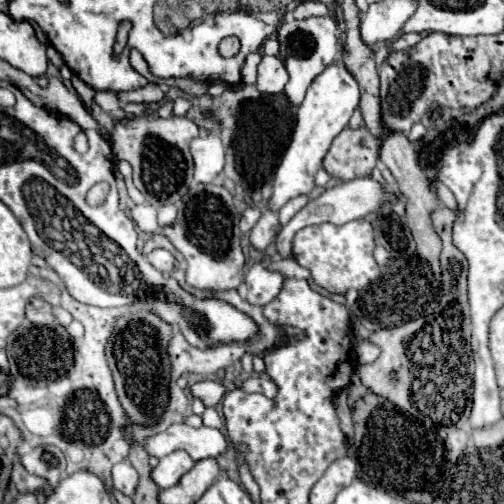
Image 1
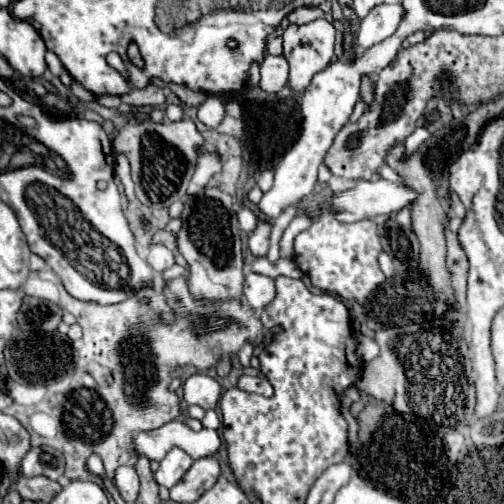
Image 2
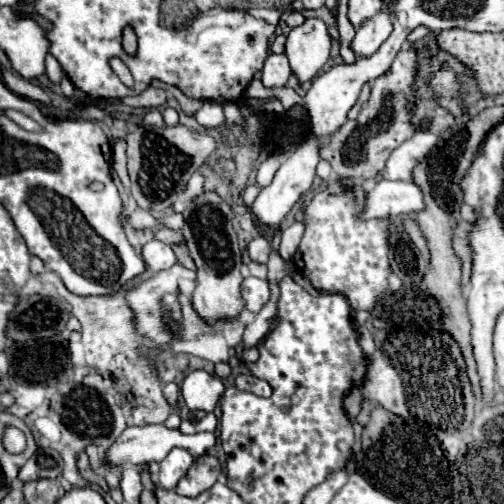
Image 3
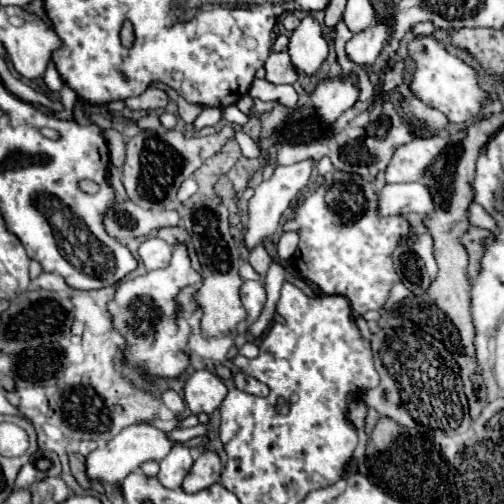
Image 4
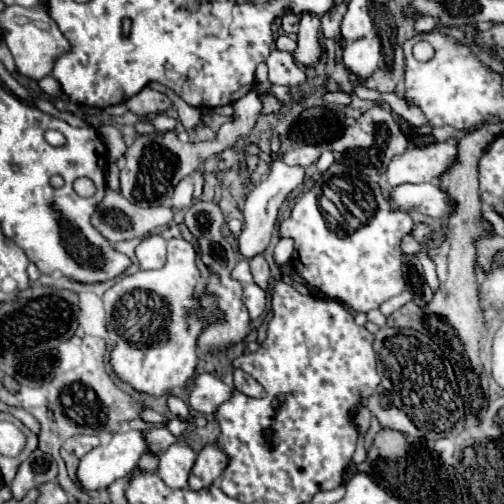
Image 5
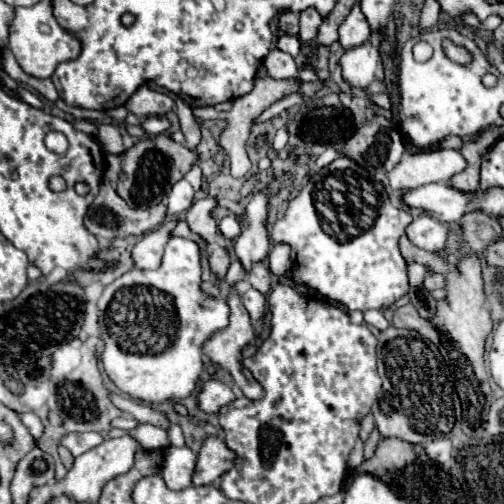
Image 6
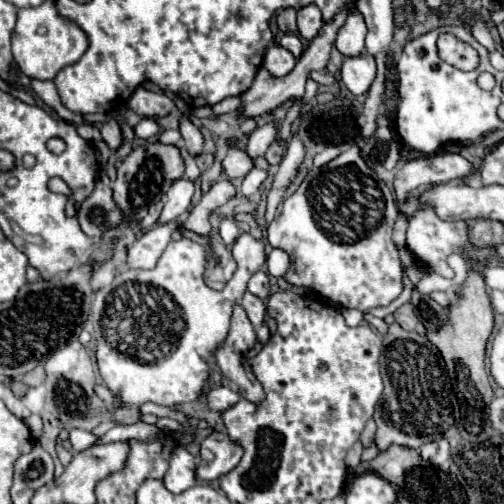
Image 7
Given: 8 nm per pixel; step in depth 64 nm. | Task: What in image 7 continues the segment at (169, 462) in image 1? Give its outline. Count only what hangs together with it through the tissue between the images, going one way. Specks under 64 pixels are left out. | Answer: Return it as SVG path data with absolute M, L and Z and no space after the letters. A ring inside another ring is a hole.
M176 446L176 450L172 452L172 460L164 476L164 484L172 494L180 494L196 486L196 464L186 448Z

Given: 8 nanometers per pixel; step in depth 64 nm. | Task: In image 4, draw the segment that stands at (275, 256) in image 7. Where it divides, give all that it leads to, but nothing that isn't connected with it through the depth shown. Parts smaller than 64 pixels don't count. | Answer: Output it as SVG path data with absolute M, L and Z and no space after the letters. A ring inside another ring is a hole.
M284 232L280 242L278 242L278 258L290 260L296 252L296 246L298 246L298 234L296 232Z

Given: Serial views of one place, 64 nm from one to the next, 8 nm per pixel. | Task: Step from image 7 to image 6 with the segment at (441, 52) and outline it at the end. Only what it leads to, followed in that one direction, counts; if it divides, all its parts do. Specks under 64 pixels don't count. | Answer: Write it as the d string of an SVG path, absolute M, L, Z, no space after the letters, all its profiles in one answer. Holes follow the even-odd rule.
M442 40L442 48L444 48L444 54L456 64L470 64L472 62L472 54L464 46L456 46L450 40Z

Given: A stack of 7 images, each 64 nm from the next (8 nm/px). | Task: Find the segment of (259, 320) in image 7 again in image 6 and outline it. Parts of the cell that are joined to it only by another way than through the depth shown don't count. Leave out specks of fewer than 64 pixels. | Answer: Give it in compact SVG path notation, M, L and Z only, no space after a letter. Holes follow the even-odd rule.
M248 288L248 290L242 294L242 304L244 304L244 308L248 310L252 322L262 320L264 310L266 310L266 298L264 298L264 294L260 294L260 292L254 290L254 288Z

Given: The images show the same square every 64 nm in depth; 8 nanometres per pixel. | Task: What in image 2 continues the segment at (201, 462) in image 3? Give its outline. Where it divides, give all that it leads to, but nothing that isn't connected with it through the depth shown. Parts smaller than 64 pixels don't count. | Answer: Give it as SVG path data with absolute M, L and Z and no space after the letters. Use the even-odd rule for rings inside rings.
M214 456L194 460L184 478L170 490L170 500L174 502L194 502L206 490L210 490L220 476L220 466Z

